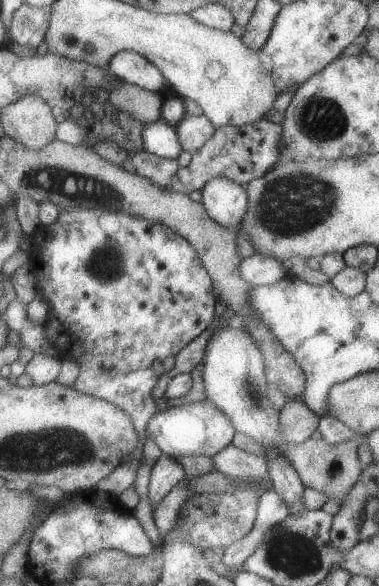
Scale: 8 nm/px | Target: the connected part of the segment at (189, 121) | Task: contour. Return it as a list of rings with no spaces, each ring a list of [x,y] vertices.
[[[205,113],[201,116],[187,115],[178,131],[184,149],[196,153],[216,135],[217,127]]]

